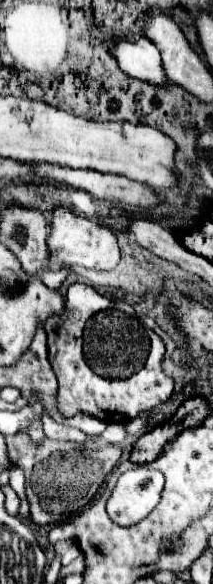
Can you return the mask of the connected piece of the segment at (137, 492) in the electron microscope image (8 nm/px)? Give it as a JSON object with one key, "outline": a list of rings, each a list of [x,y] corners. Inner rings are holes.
{"outline":[[[135,468],[121,474],[109,502],[107,514],[121,526],[131,526],[143,520],[159,502],[165,476],[159,470]]]}

